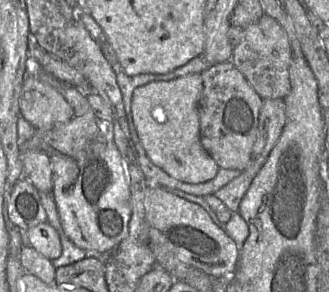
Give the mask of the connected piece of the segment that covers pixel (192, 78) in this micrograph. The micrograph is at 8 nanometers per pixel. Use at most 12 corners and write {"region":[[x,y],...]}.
{"region":[[200,73],[137,87],[148,158],[191,184],[220,167],[200,141]]}

